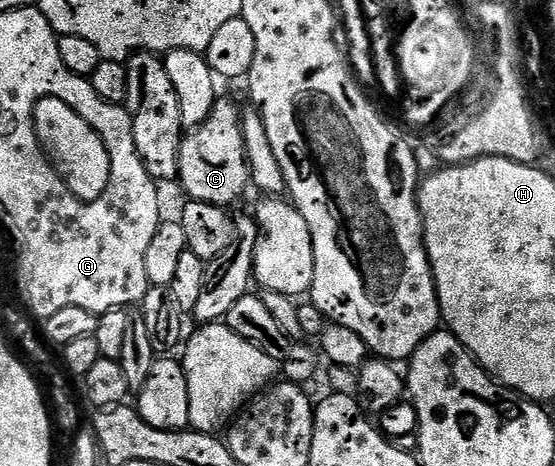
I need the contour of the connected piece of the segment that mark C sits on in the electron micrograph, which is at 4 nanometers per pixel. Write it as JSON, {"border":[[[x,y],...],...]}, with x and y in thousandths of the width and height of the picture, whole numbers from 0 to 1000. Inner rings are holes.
{"border":[[[393,210],[360,275],[346,277],[328,298],[323,322],[323,397],[341,429],[414,442],[440,416],[441,401],[450,401],[434,242],[436,234],[425,232],[416,217]]]}

